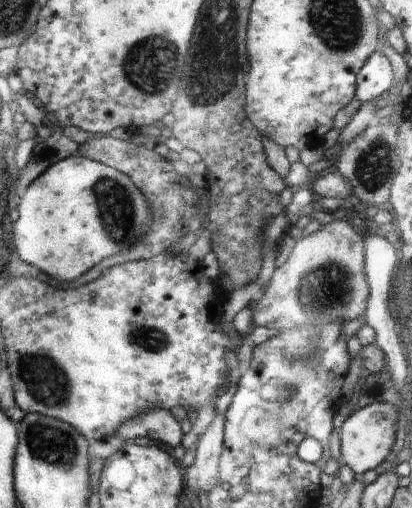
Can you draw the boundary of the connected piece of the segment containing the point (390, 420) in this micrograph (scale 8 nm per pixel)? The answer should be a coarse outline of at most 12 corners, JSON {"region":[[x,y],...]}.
{"region":[[374,402],[340,426],[341,464],[363,474],[394,449],[394,404]]}

